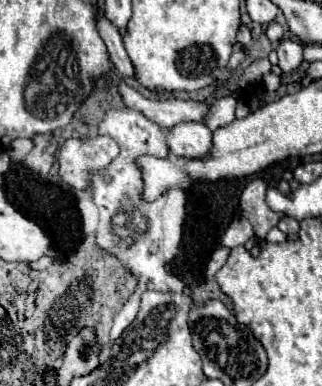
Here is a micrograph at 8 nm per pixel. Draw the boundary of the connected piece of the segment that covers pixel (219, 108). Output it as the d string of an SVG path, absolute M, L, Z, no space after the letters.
M222 97L210 103L208 113L204 117L204 125L210 129L216 129L216 125L224 125L224 121L234 121L234 109L236 109L234 97Z

